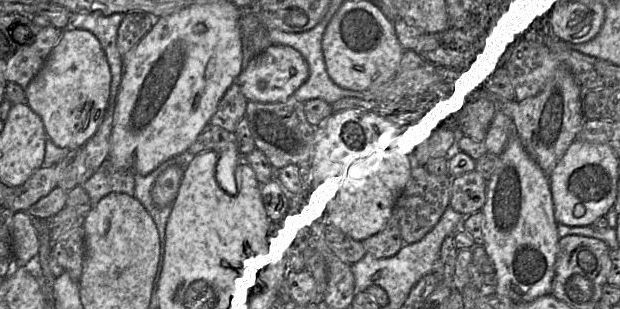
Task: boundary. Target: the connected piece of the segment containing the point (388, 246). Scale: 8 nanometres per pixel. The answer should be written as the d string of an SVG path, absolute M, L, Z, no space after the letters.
M391 213L384 227L374 235L361 241L365 253L375 258L392 257L401 249L404 241L395 213Z

